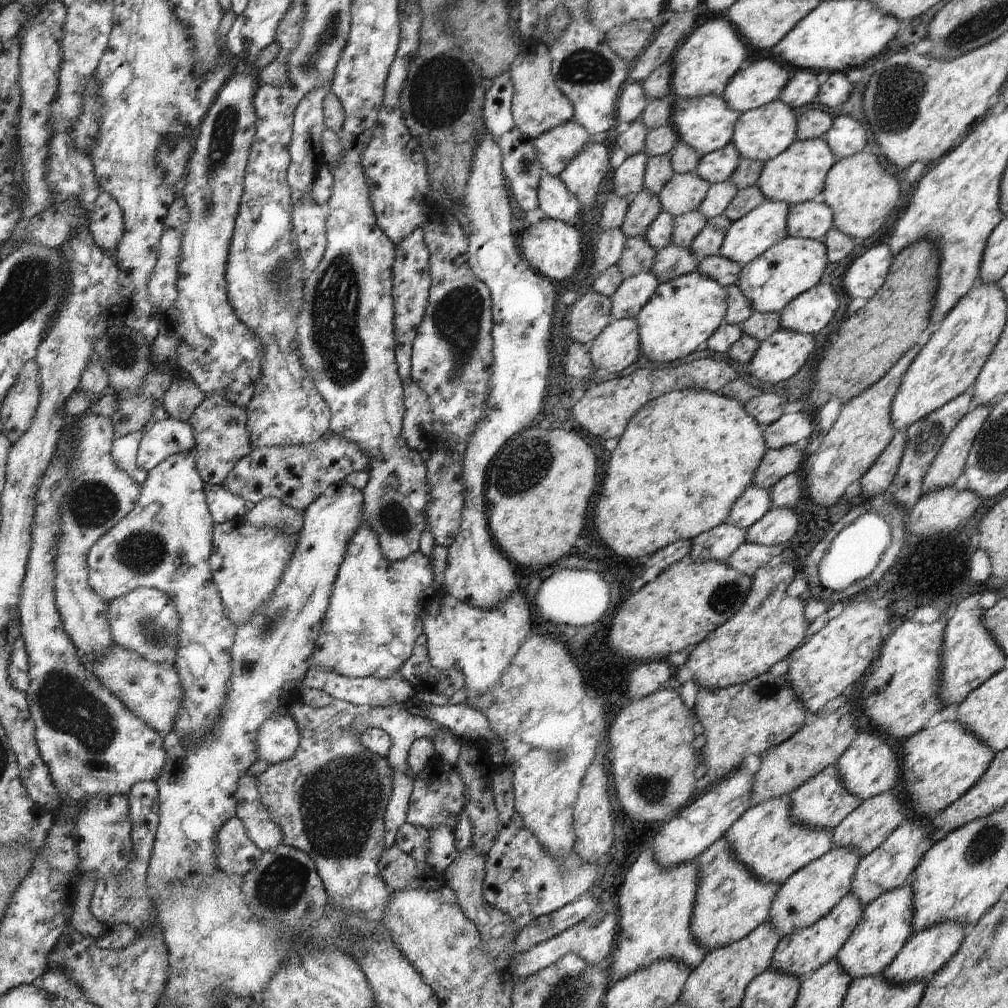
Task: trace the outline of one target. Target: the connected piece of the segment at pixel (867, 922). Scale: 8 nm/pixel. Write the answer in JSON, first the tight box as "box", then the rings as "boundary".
{"box":[835,882,913,980],"boundary":[[[909,882],[878,896],[864,908],[860,923],[850,934],[835,960],[851,980],[880,975],[894,961],[898,952],[912,936],[913,915],[913,891]]]}

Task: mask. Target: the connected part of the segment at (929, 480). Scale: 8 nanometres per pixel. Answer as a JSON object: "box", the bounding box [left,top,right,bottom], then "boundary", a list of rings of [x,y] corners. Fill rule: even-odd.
{"box":[921,399,996,497],"boundary":[[[996,399],[986,406],[975,407],[950,432],[942,449],[928,467],[923,481],[921,497],[932,492],[932,490],[955,486],[956,480],[963,474],[974,440],[978,432],[982,430],[994,402]]]}

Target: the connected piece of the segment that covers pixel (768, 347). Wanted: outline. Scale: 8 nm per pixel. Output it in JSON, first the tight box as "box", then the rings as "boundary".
{"box":[748,330,816,385],"boundary":[[[790,330],[775,331],[761,342],[750,360],[748,371],[758,380],[777,385],[798,374],[816,352],[816,335]]]}

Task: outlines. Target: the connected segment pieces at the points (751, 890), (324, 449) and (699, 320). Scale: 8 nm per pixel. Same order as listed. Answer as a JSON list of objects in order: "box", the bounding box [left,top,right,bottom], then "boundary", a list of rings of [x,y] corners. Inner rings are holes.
[{"box":[690,836,780,954],"boundary":[[[725,836],[712,844],[695,861],[699,873],[698,891],[694,902],[692,918],[690,918],[690,935],[706,954],[719,947],[731,946],[734,942],[743,940],[751,934],[760,924],[768,921],[771,902],[774,901],[780,885],[777,883],[762,883],[760,879],[743,864],[733,858],[733,851]]]},{"box":[222,435,368,510],"boundary":[[[335,435],[328,440],[319,439],[306,445],[257,447],[234,465],[222,486],[231,494],[239,495],[244,501],[255,505],[264,498],[275,497],[291,508],[305,510],[331,485],[342,481],[352,472],[365,471],[368,465],[368,456],[355,443]],[[304,488],[310,490],[312,496],[308,496]],[[300,490],[304,490],[304,494],[300,494]]]},{"box":[635,270,727,364],"boundary":[[[698,270],[660,283],[635,319],[638,324],[640,351],[648,356],[652,364],[686,358],[718,330],[726,316],[726,300],[727,290]]]}]

